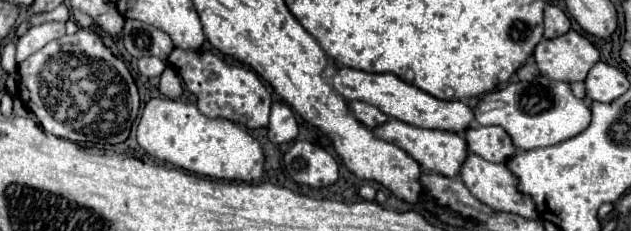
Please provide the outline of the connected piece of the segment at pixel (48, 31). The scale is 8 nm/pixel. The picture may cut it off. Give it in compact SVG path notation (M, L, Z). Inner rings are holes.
M42 23L42 25L32 25L18 41L18 53L16 61L24 61L38 49L42 49L48 41L58 39L64 35L64 23Z

